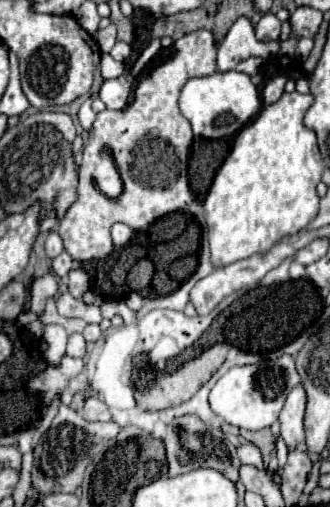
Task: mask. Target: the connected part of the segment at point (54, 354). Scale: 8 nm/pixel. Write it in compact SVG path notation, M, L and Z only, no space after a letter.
M46 326L44 338L48 340L48 350L46 350L44 358L48 362L58 362L60 356L66 352L66 340L68 340L66 330L62 326Z

